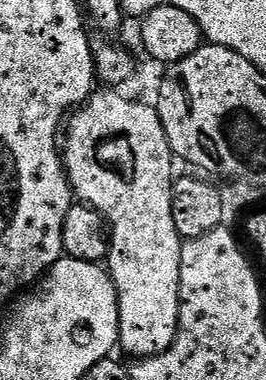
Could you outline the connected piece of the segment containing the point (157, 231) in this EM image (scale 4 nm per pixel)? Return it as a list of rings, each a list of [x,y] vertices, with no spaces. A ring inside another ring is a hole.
[[[101,88],[89,95],[88,100],[72,111],[67,122],[67,129],[63,134],[63,161],[65,172],[69,175],[69,184],[73,188],[73,193],[84,205],[93,207],[105,217],[105,221],[111,231],[109,235],[109,256],[107,259],[107,269],[110,278],[113,279],[117,289],[117,303],[119,304],[119,339],[120,349],[126,350],[129,354],[134,354],[134,359],[142,358],[156,359],[171,344],[177,335],[177,325],[179,324],[179,308],[181,307],[181,281],[179,280],[179,268],[181,267],[181,247],[183,239],[179,232],[175,230],[175,223],[172,216],[172,188],[175,181],[173,174],[173,162],[175,155],[173,149],[169,147],[167,132],[163,128],[161,118],[152,105],[145,102],[136,102],[133,98],[124,98],[121,92],[113,88]]]

